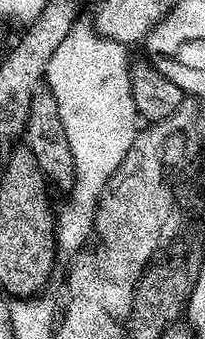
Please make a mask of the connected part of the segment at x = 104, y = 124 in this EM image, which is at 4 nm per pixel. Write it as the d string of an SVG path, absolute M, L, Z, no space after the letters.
M77 24L69 32L69 36L65 36L65 40L61 40L61 44L57 44L57 52L53 52L53 56L47 62L47 72L45 75L45 86L51 90L53 96L56 97L57 107L60 108L61 121L65 126L65 133L68 137L69 144L73 152L73 160L75 161L76 180L73 188L70 190L68 202L64 204L63 211L60 209L57 214L57 246L60 251L71 250L70 252L78 252L88 245L89 239L92 237L95 228L95 209L99 203L99 193L105 184L105 180L109 180L109 176L113 176L113 172L117 168L117 164L121 164L121 160L125 156L125 152L129 152L129 148L133 144L137 133L137 119L139 118L139 110L135 107L135 101L131 95L131 63L132 59L127 58L129 53L128 47L103 37L98 33L94 25Z

